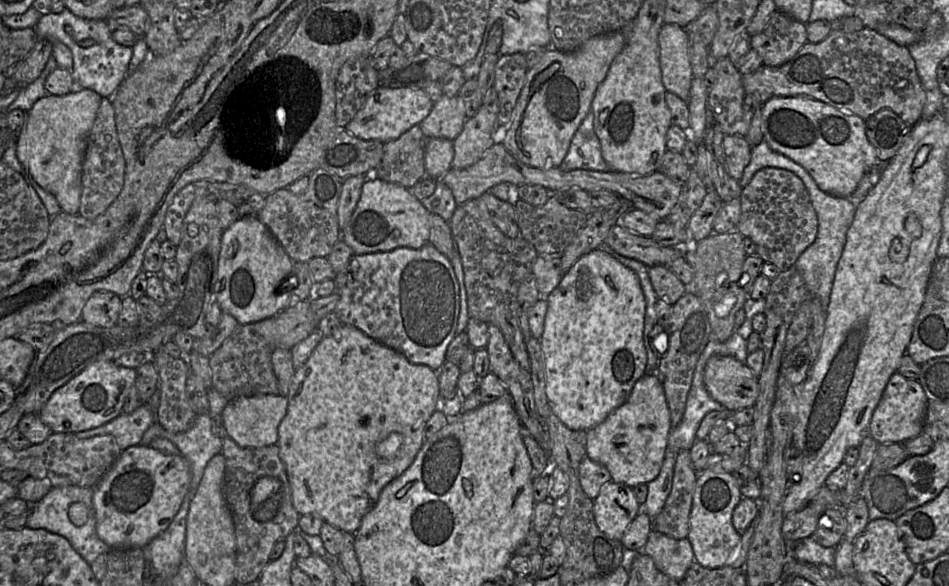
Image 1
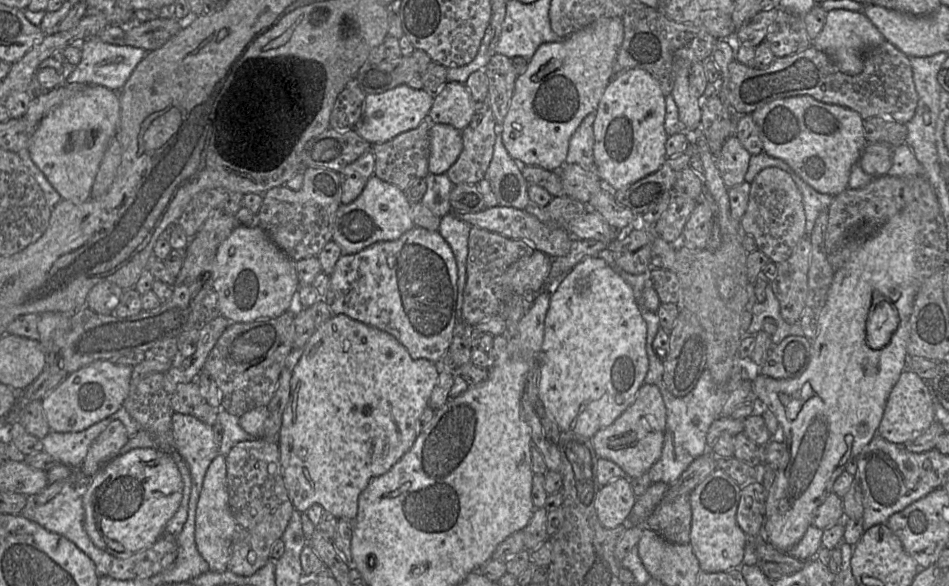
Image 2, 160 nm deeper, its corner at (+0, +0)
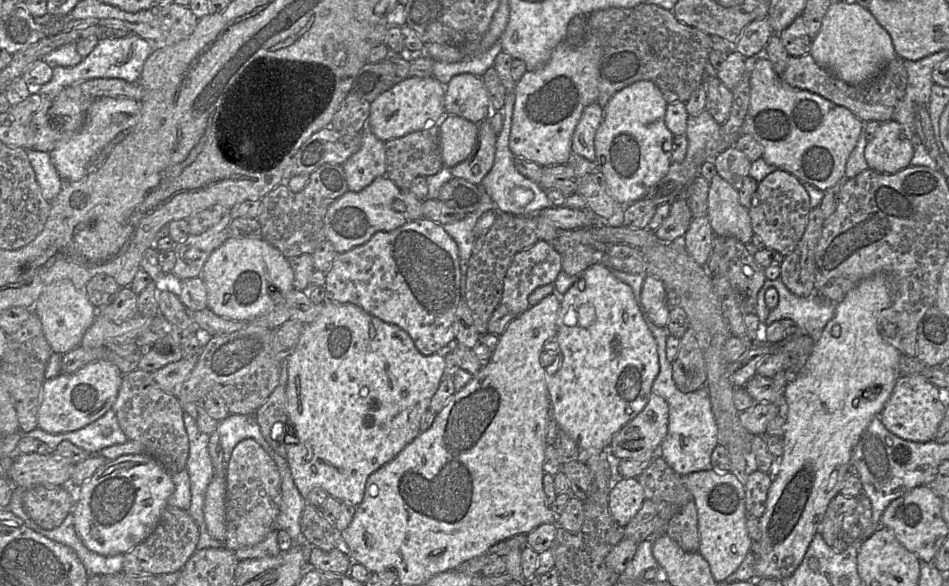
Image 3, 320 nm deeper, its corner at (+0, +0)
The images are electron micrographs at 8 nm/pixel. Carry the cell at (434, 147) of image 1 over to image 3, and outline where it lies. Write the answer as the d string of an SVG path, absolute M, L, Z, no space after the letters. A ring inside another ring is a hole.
M445 114L438 125L443 165L452 168L473 150L478 138L478 124L454 114Z

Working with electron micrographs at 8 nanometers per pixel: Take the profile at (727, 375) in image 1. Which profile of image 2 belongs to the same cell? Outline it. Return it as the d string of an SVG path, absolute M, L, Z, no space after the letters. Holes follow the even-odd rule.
M901 210L892 216L872 238L858 247L849 259L835 271L822 309L817 336L811 340L811 357L805 371L797 378L775 379L758 374L752 380L758 407L771 409L783 430L789 451L789 461L776 471L776 477L766 498L764 533L774 547L786 552L795 546L811 525L813 514L833 491L835 480L845 471L850 459L856 459L862 449L877 434L888 397L908 366L907 346L910 339L910 319L920 288L917 279L916 236L920 231L917 211ZM886 301L893 303L900 317L898 329L889 344L874 350L867 343L867 320L872 309Z

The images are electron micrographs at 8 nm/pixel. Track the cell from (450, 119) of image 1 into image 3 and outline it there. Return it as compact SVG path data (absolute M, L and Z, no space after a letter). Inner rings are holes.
M461 73L445 85L445 114L454 114L480 123L492 113L488 91L480 76Z

